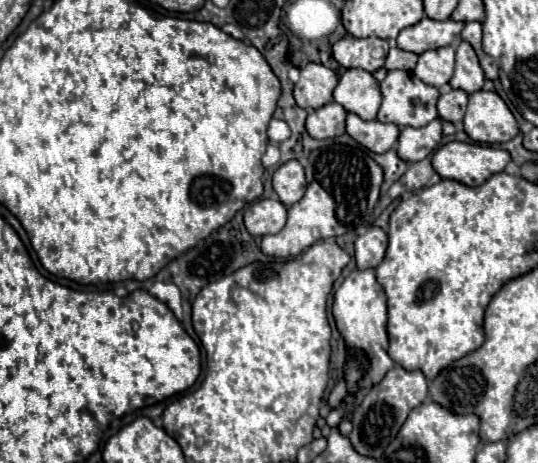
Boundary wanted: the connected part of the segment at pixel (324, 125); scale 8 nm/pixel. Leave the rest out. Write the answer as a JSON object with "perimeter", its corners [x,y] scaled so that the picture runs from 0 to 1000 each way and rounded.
{"perimeter":[[[617,218],[595,235],[572,240],[569,283],[584,300],[628,296],[639,287],[639,257],[643,257],[643,240]]]}

